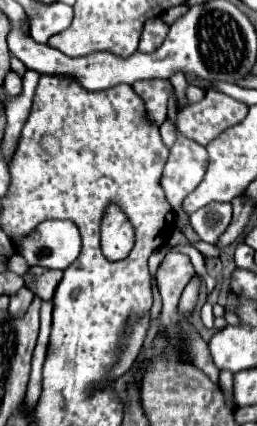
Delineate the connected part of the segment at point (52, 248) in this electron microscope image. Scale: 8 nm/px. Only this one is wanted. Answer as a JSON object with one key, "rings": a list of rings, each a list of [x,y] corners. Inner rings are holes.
{"rings":[[[46,220],[20,242],[28,266],[66,270],[80,254],[80,232],[70,220]]]}

